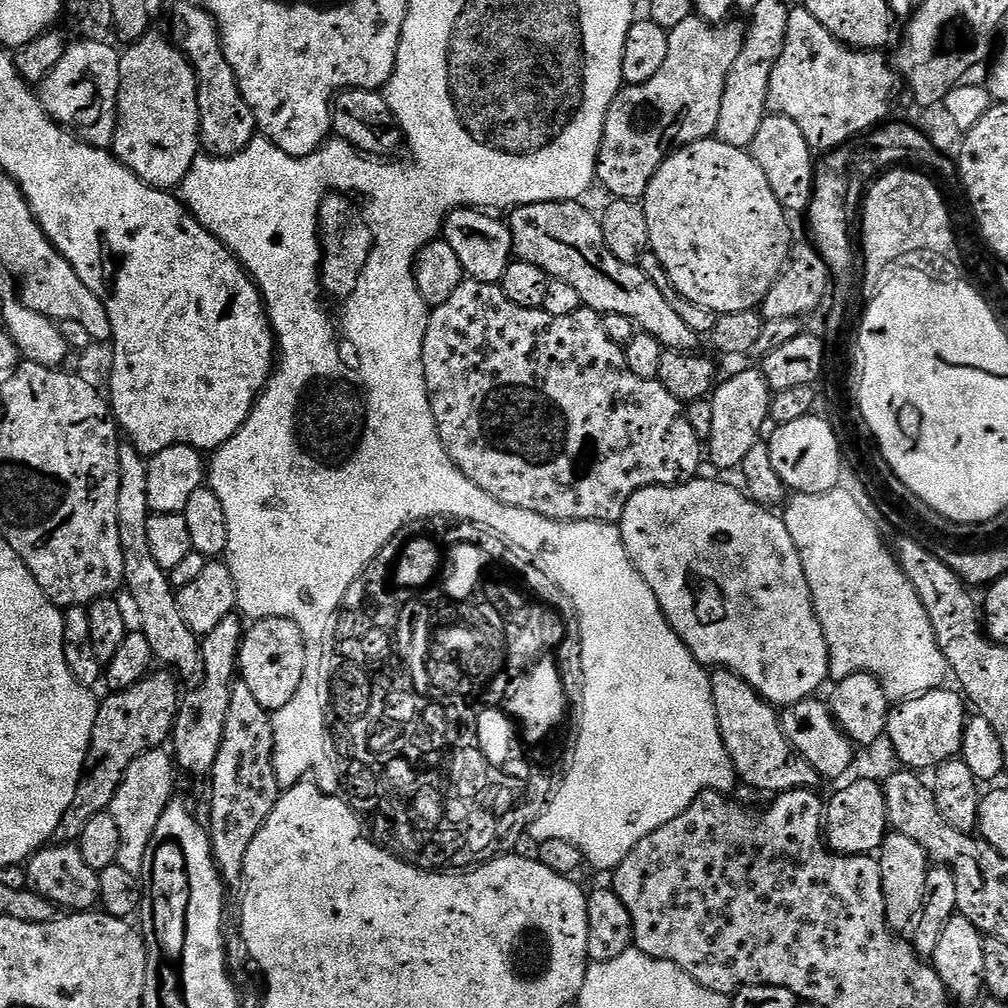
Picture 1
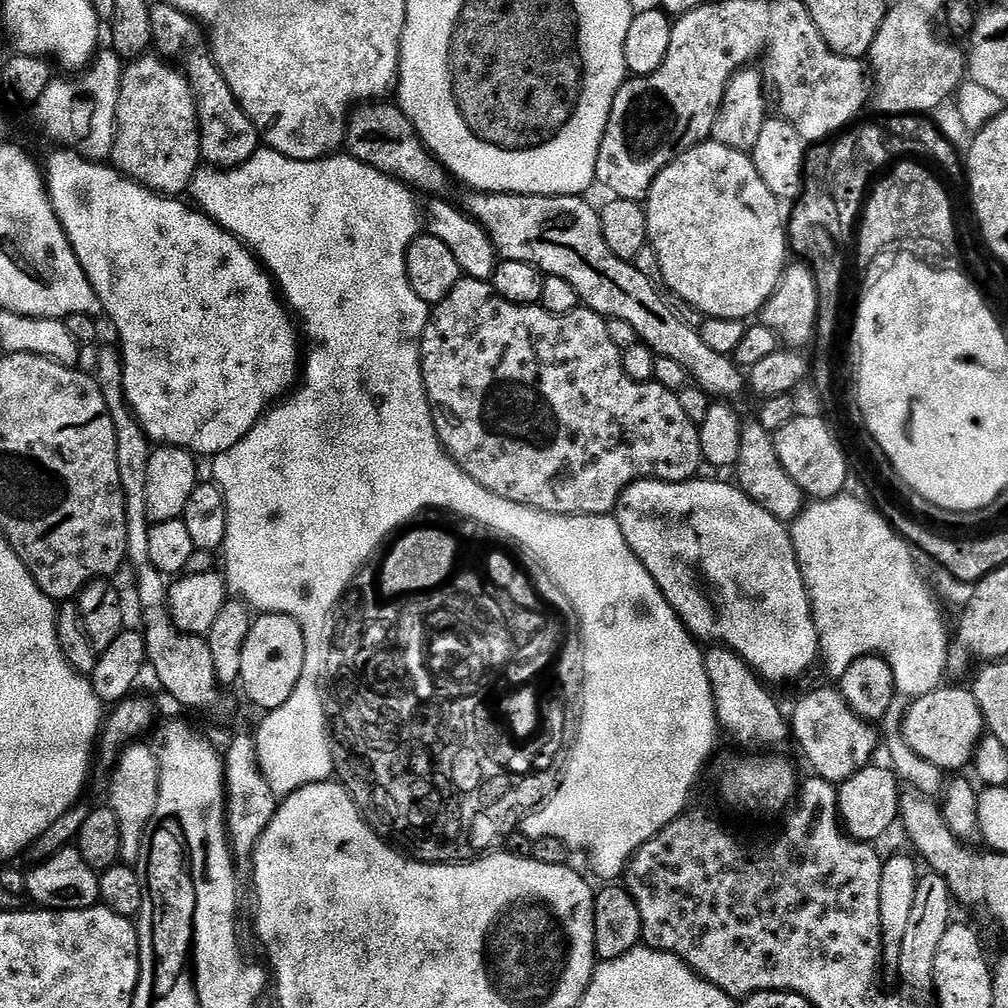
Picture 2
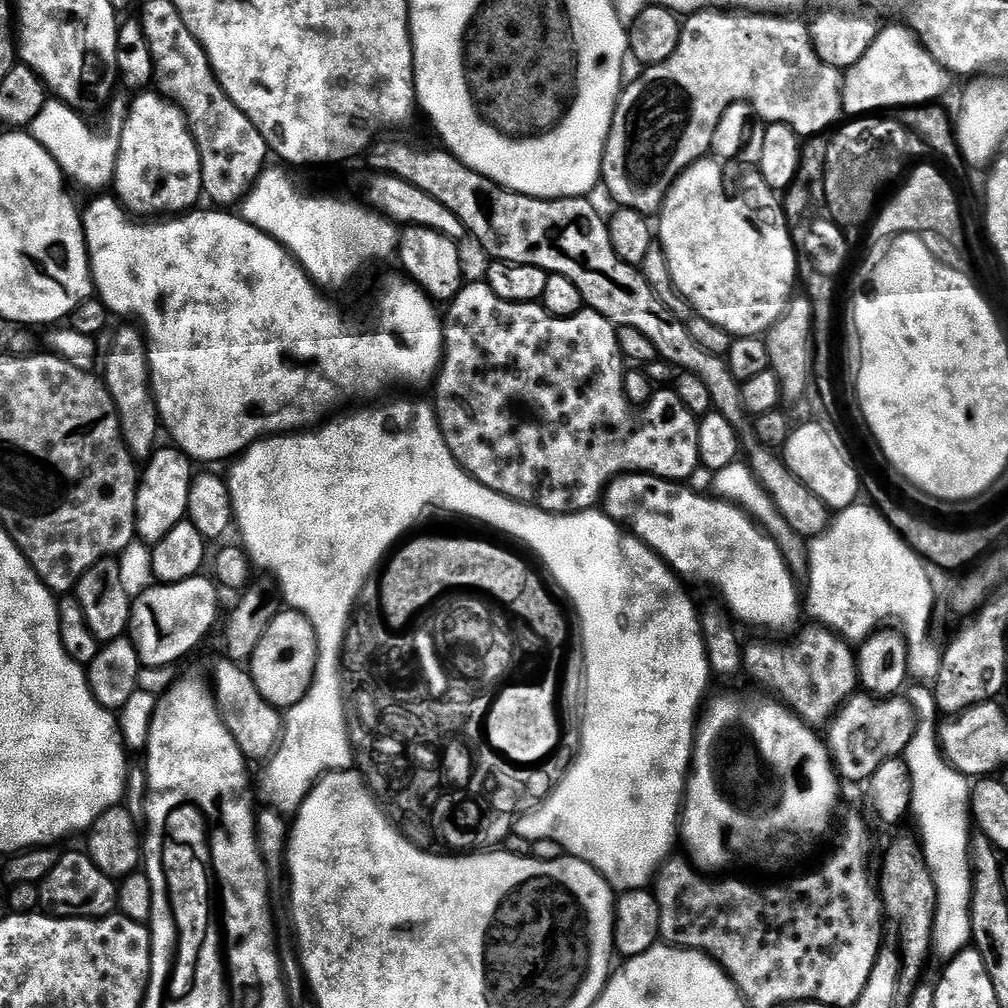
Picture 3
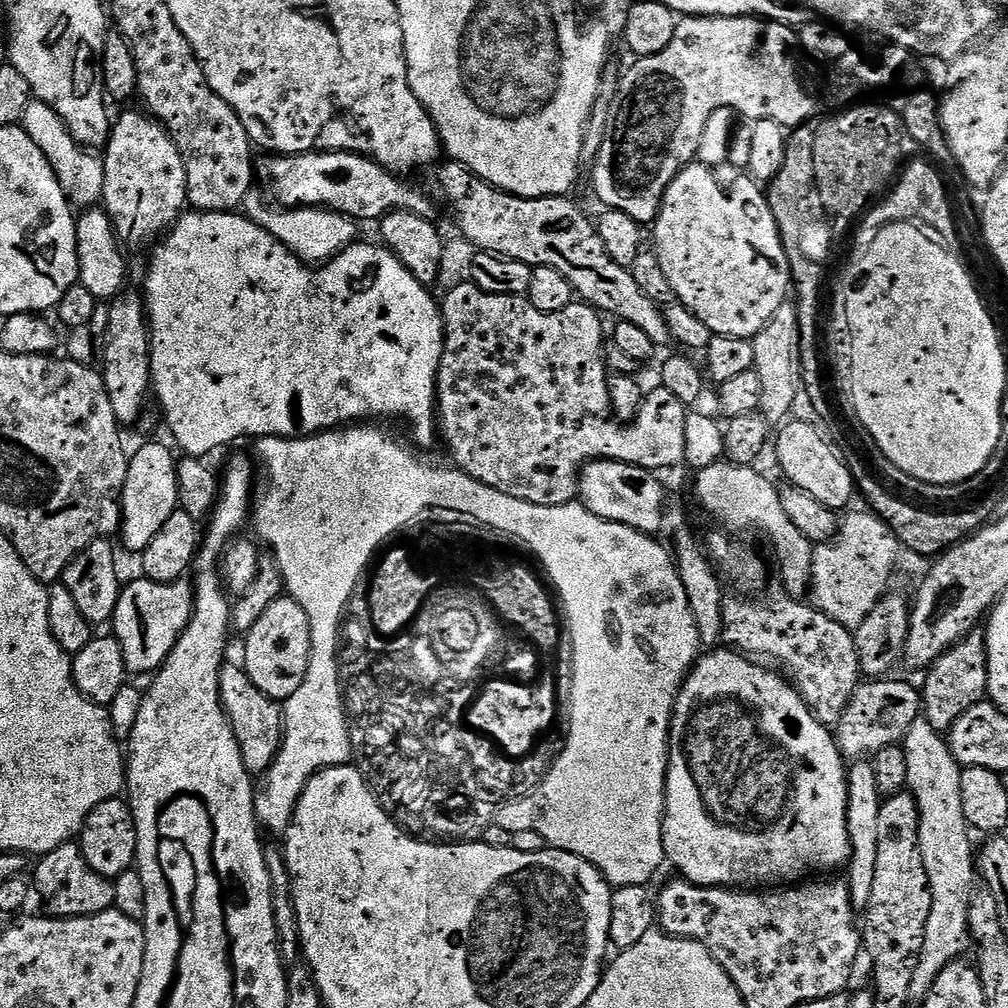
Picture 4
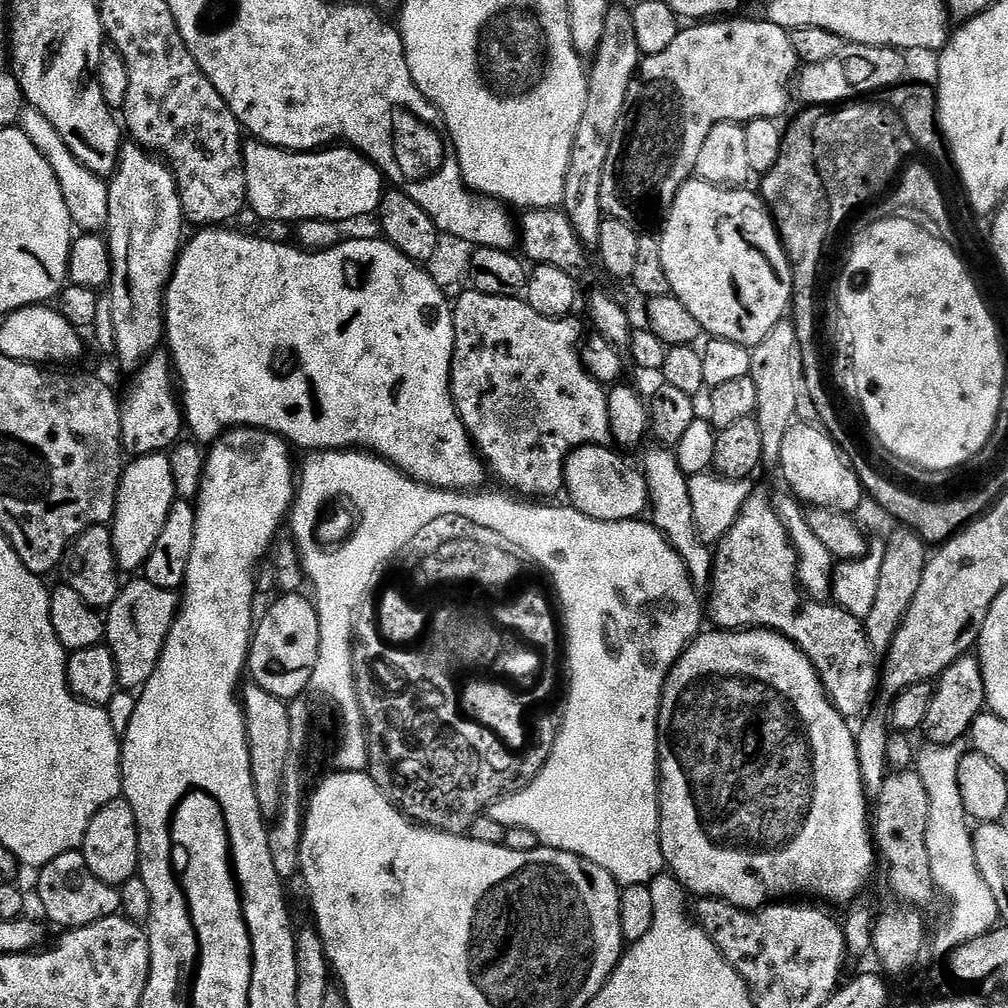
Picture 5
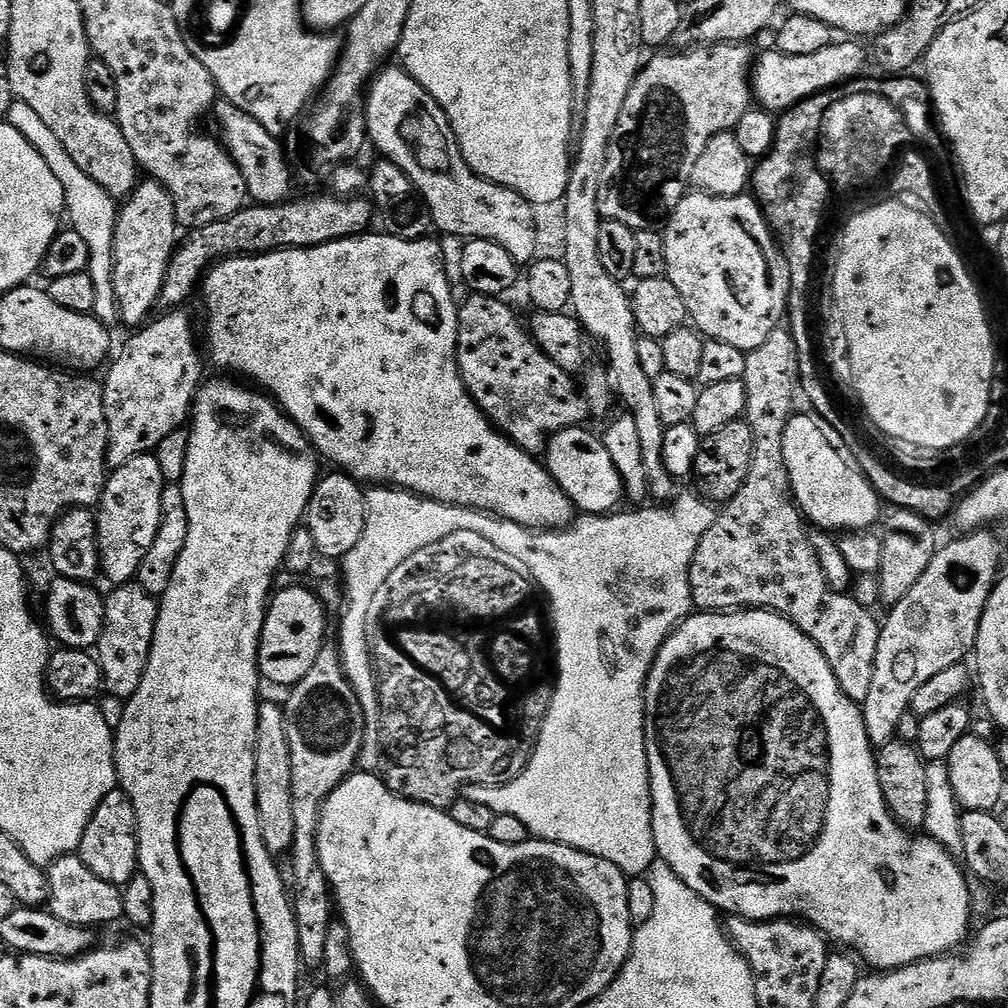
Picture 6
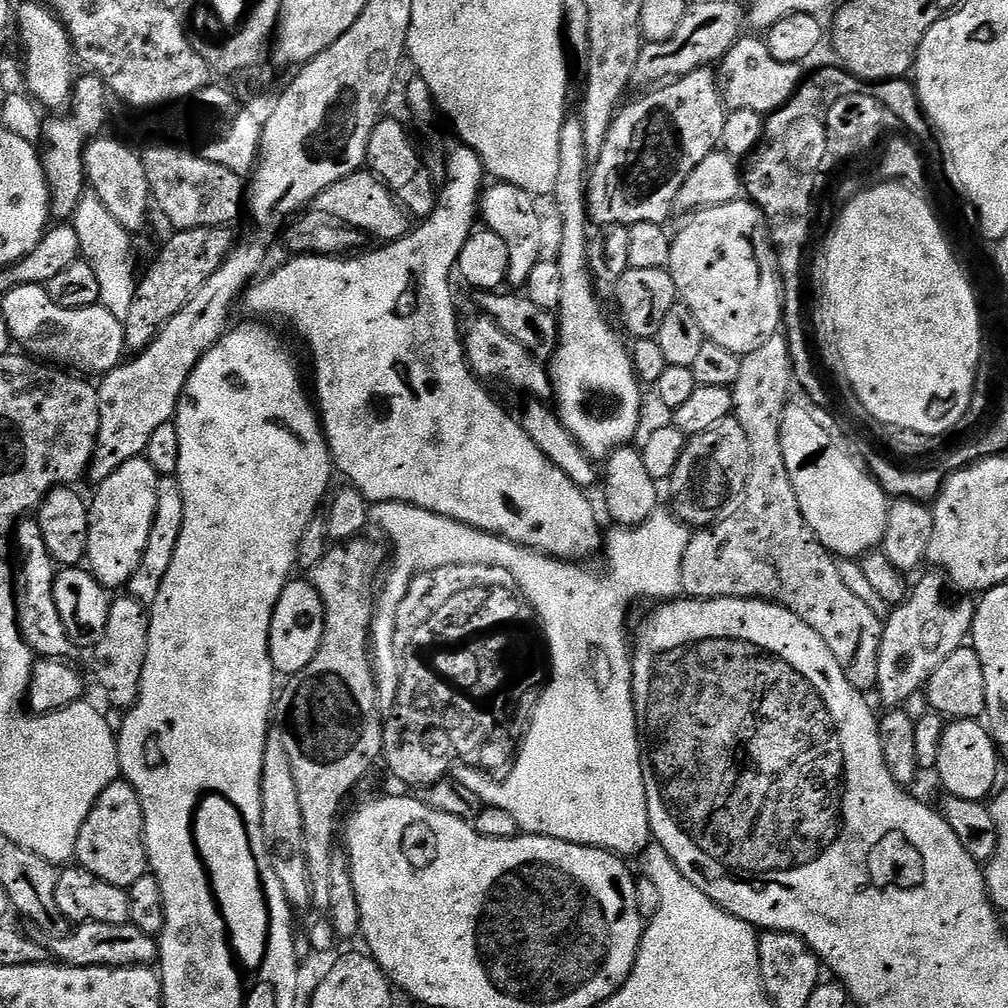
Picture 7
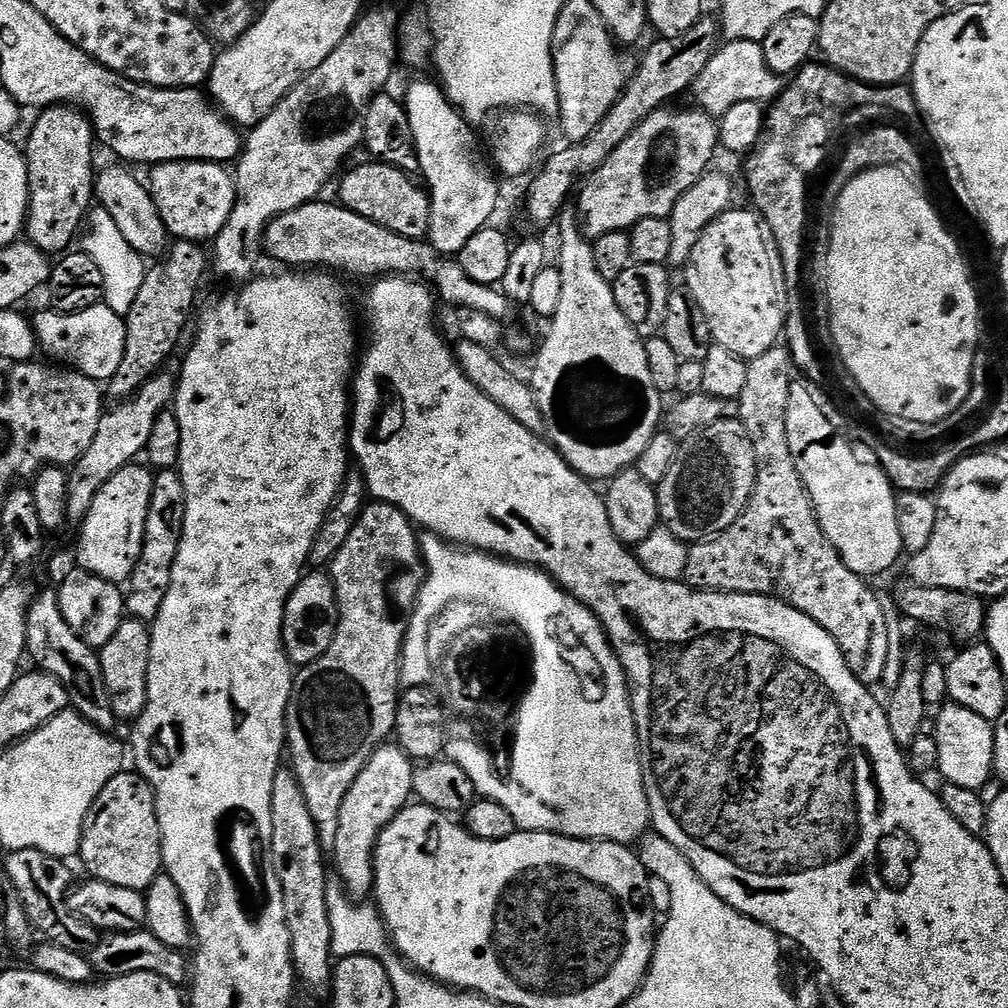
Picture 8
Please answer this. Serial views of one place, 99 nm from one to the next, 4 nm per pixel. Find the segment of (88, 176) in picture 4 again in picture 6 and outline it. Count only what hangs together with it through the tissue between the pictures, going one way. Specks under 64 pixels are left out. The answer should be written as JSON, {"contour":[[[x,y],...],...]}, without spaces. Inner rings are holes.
{"contour":[[[23,102],[13,103],[12,109],[8,112],[7,123],[15,126],[26,138],[26,142],[30,142],[30,146],[34,146],[34,150],[38,150],[38,154],[42,154],[46,166],[50,166],[50,170],[54,170],[54,178],[58,178],[58,182],[62,182],[67,223],[72,223],[69,224],[71,231],[76,232],[78,238],[82,238],[82,242],[86,242],[86,246],[90,250],[87,272],[90,274],[90,278],[94,278],[94,290],[98,293],[94,315],[103,324],[115,325],[114,322],[117,323],[118,320],[118,309],[112,281],[112,259],[116,241],[117,197],[102,190],[102,186],[98,186],[98,182],[94,182],[94,178],[90,178],[90,174],[86,174],[86,170],[82,170],[78,166],[78,162],[74,162],[74,158],[70,156],[66,146],[62,146],[58,134],[54,134],[54,130],[50,130],[50,126],[46,126],[46,122],[42,122],[38,110],[32,109],[29,104]]]}

